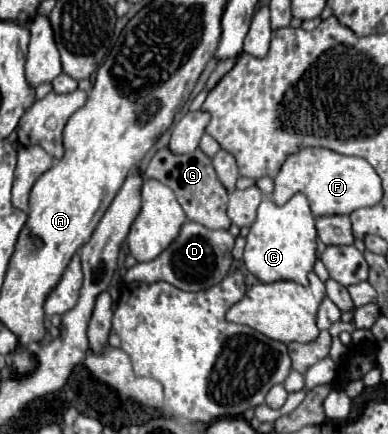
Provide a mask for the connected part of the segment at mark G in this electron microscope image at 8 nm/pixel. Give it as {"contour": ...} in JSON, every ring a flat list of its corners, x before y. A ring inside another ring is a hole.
{"contour":[[161,148,149,162,147,170,145,170,145,176,147,178,153,178,153,180,159,180,163,182,165,186,169,186,179,204,183,206,185,214,187,214,187,220,193,220,193,222,199,222,207,228,229,228,231,226,231,220,227,216,227,188,219,182,217,178,217,172,211,164,211,158,203,152,203,150,195,150,195,152,189,152,189,154,173,154,169,148]]}

